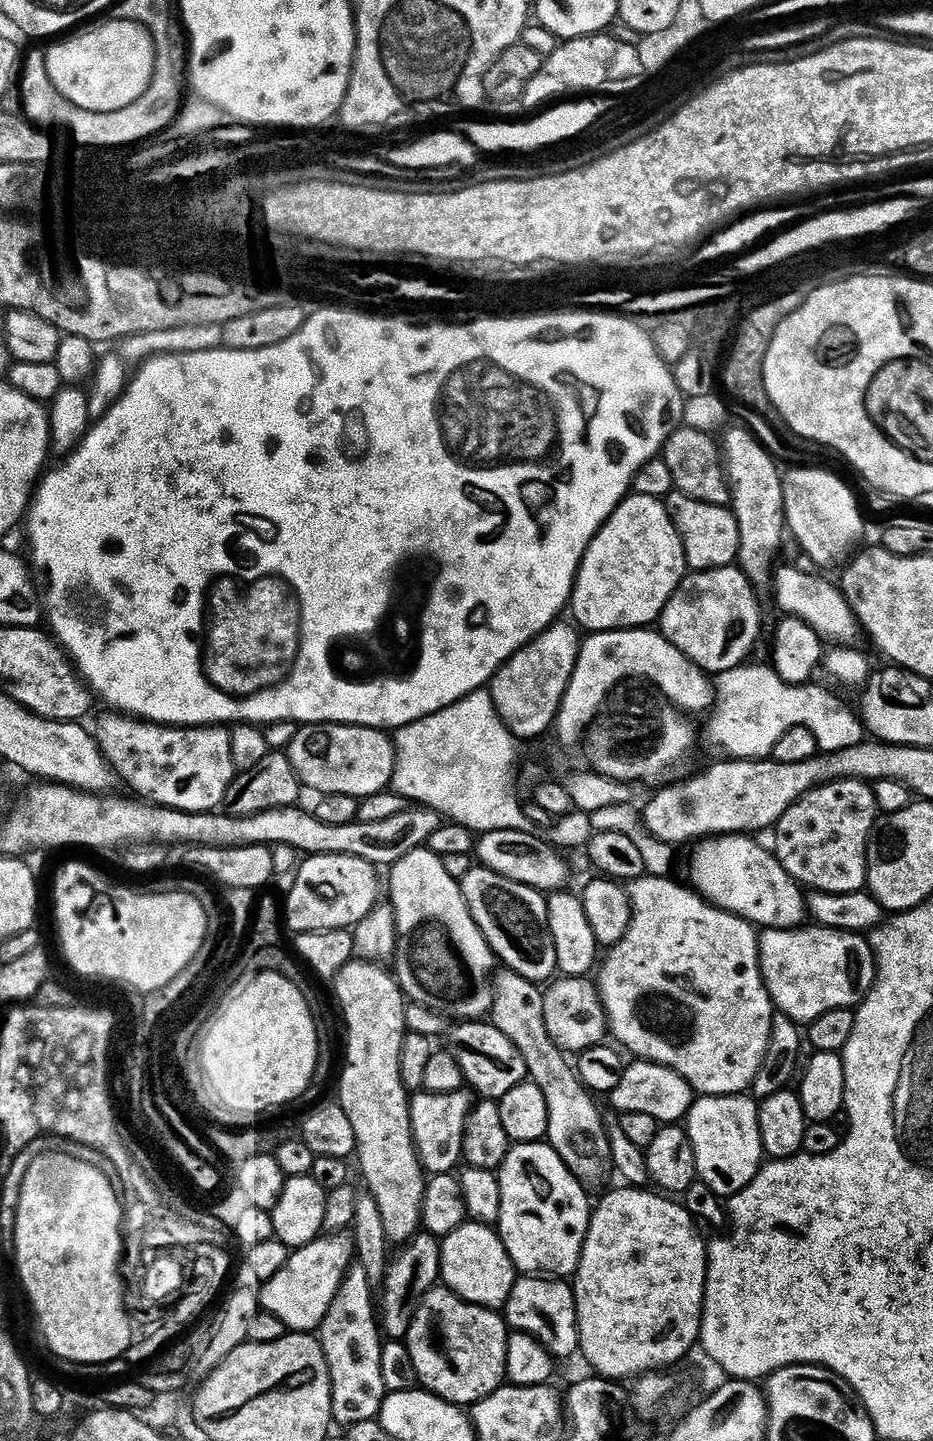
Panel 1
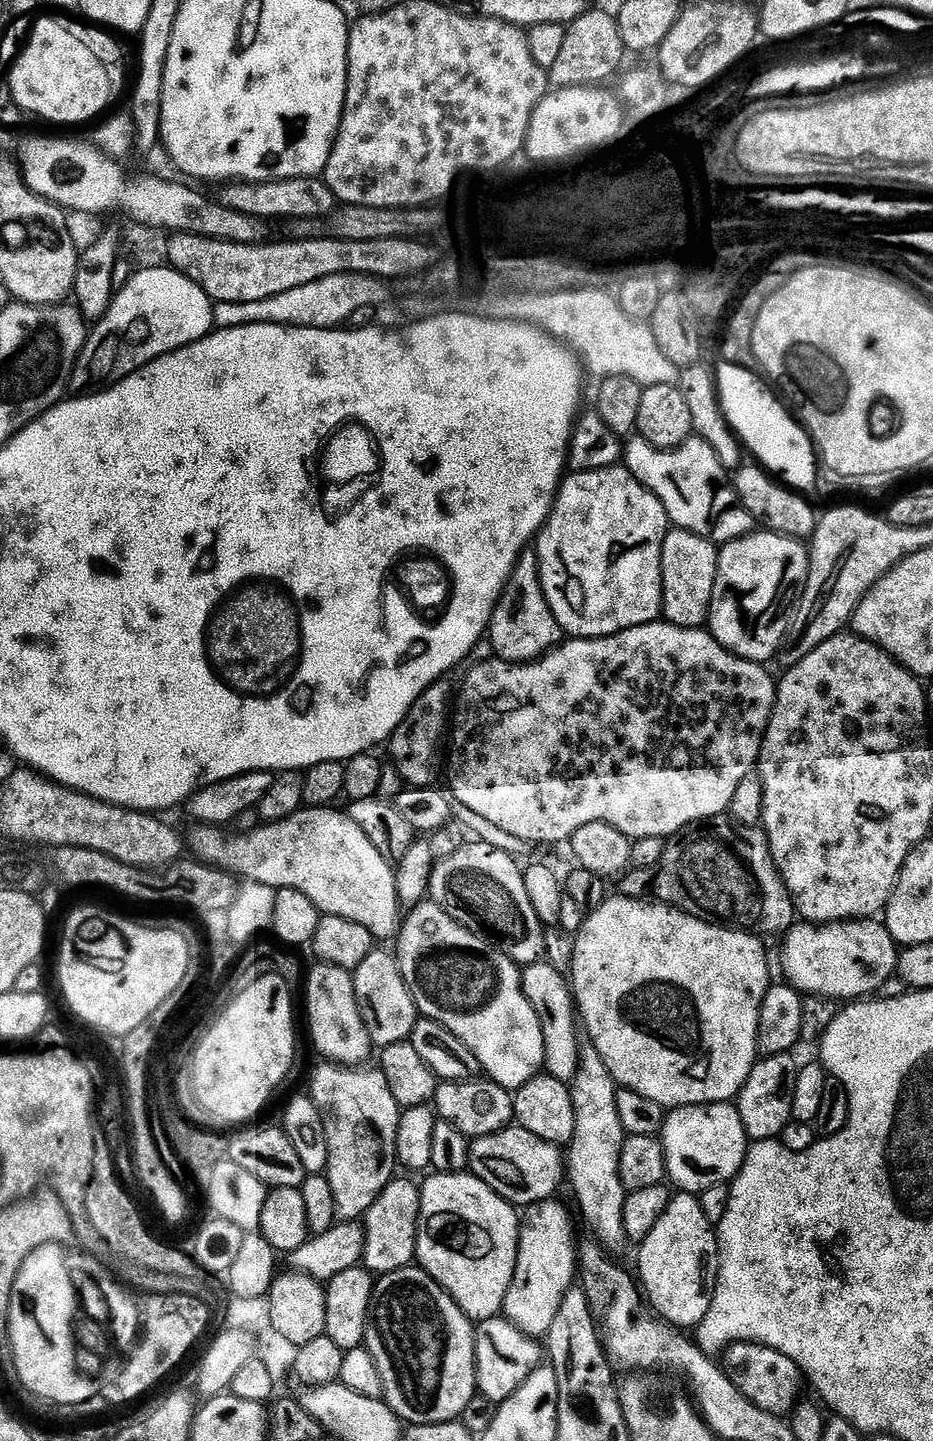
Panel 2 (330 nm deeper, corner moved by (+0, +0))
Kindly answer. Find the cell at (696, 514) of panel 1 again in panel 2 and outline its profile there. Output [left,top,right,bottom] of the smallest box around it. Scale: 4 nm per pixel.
[660,527,720,628]

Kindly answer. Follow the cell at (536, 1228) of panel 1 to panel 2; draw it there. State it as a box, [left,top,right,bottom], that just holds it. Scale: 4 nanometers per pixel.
[502,1199,578,1338]

